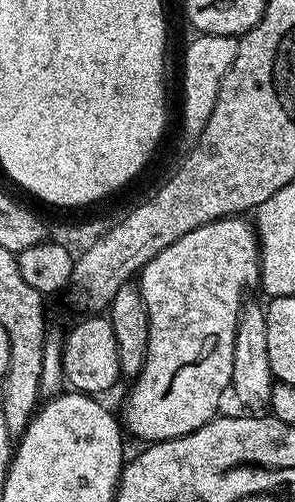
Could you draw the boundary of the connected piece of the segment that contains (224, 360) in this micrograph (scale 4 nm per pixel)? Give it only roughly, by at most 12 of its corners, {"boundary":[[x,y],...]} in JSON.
{"boundary":[[216,219],[139,272],[149,344],[123,427],[218,414],[261,244]]}

